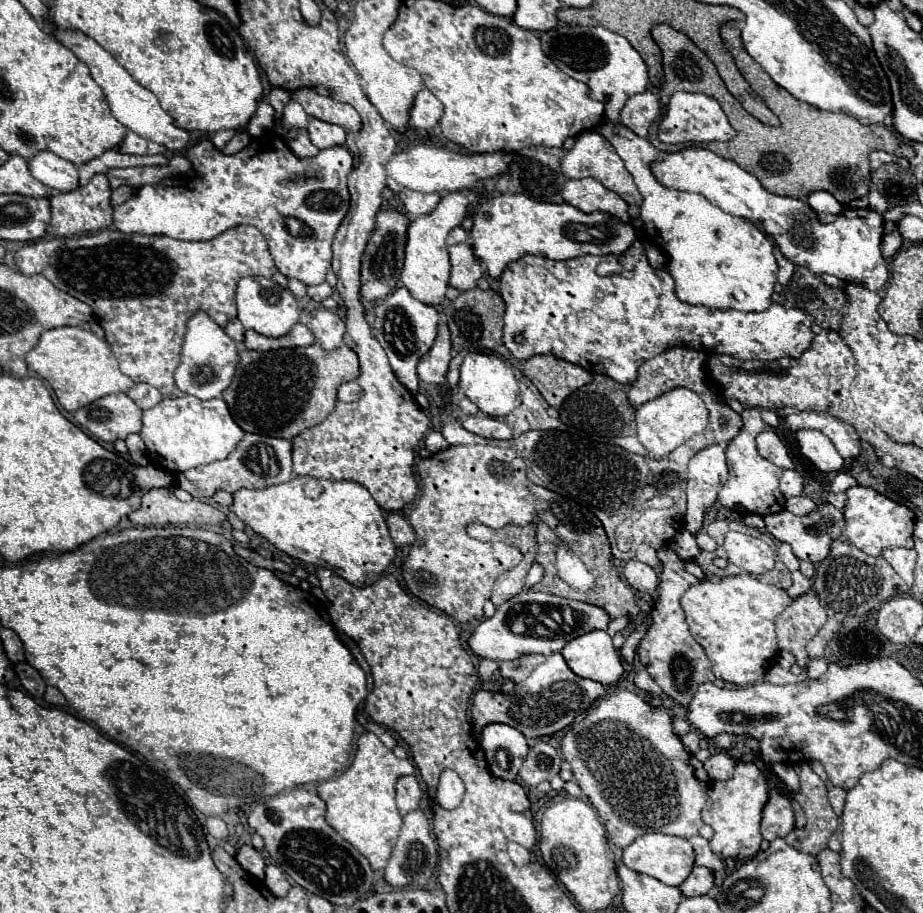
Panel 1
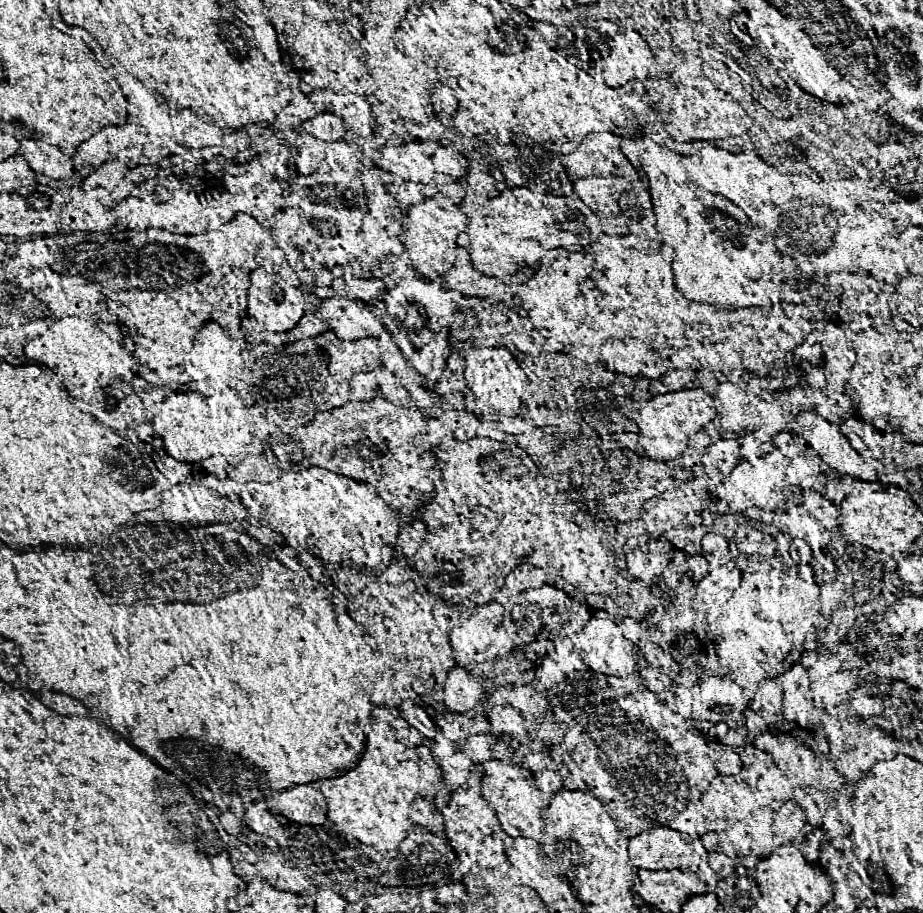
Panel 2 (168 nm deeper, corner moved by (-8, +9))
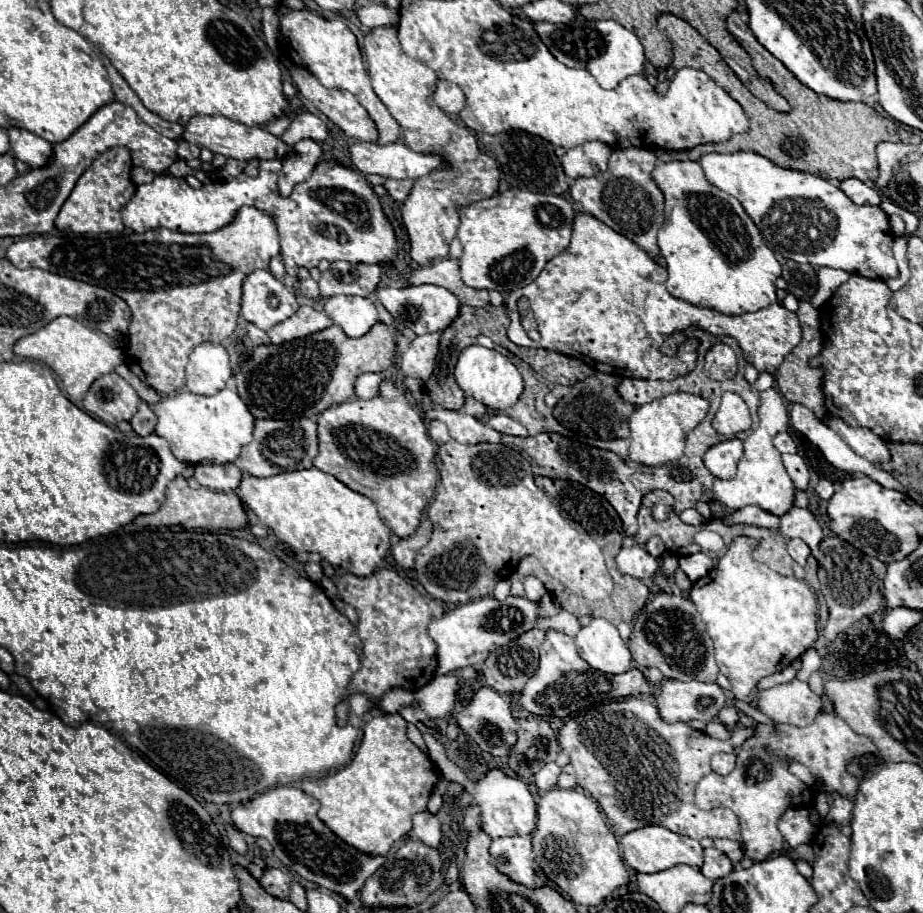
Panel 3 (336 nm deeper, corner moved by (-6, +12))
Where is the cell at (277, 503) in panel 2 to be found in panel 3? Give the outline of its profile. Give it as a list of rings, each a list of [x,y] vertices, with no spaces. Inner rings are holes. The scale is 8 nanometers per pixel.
[[[318,468],[282,472],[270,478],[244,476],[238,496],[264,526],[274,530],[280,542],[296,550],[316,552],[332,566],[348,562],[348,570],[356,576],[374,574],[390,550],[392,534],[386,522],[378,518],[374,502]]]

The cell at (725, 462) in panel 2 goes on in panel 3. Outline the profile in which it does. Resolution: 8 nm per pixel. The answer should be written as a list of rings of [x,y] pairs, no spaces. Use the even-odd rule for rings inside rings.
[[[738,438],[724,440],[706,450],[704,464],[716,478],[732,478],[736,474],[736,464],[742,458],[742,452],[742,442]]]

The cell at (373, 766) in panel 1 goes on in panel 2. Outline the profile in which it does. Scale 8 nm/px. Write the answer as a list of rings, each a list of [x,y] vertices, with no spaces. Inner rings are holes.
[[[374,723],[362,759],[348,773],[322,779],[318,793],[326,801],[326,817],[348,837],[376,849],[386,861],[394,859],[412,823],[408,819],[410,803],[416,797],[434,799],[442,789],[442,777],[434,765],[418,759],[416,751],[396,739],[388,723]]]

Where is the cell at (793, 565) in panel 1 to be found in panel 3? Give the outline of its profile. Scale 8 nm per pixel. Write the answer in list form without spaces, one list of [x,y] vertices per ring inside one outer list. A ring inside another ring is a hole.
[[[792,538],[792,540],[788,540],[788,554],[790,554],[800,566],[804,566],[804,564],[806,564],[806,558],[810,556],[810,548],[808,548],[800,538]]]

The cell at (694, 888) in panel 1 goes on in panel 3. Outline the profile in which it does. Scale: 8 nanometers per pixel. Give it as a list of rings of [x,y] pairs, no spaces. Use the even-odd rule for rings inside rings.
[[[706,848],[704,850],[704,864],[700,870],[706,878],[718,880],[718,878],[724,878],[726,874],[732,872],[732,862],[724,852],[720,852],[716,848]]]

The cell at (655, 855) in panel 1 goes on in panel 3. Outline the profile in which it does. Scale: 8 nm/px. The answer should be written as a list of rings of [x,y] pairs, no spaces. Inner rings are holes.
[[[644,826],[638,830],[632,830],[620,838],[622,856],[636,872],[654,874],[660,870],[668,870],[676,864],[688,864],[688,866],[702,866],[702,846],[698,840],[692,840],[690,836],[682,836],[676,832],[670,832],[662,826]]]

